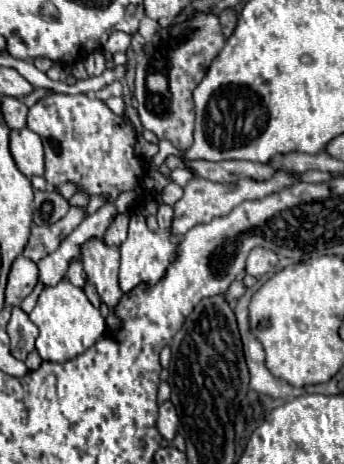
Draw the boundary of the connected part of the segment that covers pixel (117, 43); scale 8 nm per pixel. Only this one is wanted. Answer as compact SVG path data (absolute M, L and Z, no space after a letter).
M112 32L108 42L104 44L104 50L110 52L110 54L116 54L116 52L126 52L126 48L130 46L130 36L124 34L124 32Z

